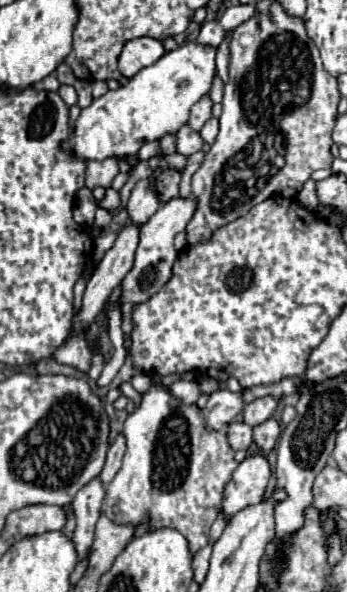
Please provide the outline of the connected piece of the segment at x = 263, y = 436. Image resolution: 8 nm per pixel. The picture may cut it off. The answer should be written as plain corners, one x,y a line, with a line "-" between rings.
270,418
264,424
254,428
254,442
258,444
262,454
268,454
276,446
278,436
280,436
280,428
278,428
278,422
274,418

